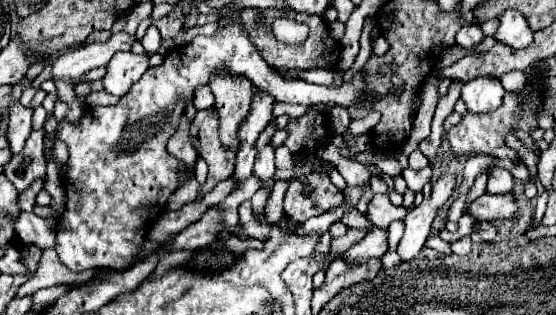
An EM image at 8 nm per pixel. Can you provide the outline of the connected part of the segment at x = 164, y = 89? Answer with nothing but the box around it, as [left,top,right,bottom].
[54,16,364,272]

